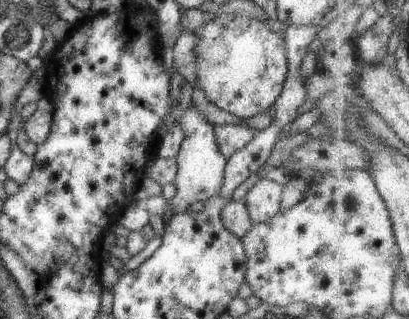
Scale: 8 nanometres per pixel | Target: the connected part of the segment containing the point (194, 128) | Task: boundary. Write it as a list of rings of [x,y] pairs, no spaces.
[[[191,105],[179,118],[177,123],[184,132],[178,153],[174,156],[177,163],[177,170],[174,178],[176,191],[171,199],[166,200],[167,211],[161,215],[163,221],[175,213],[183,213],[192,202],[207,200],[213,196],[221,186],[224,177],[224,166],[226,158],[218,151],[214,135],[214,126],[205,119],[205,114],[197,112]]]

